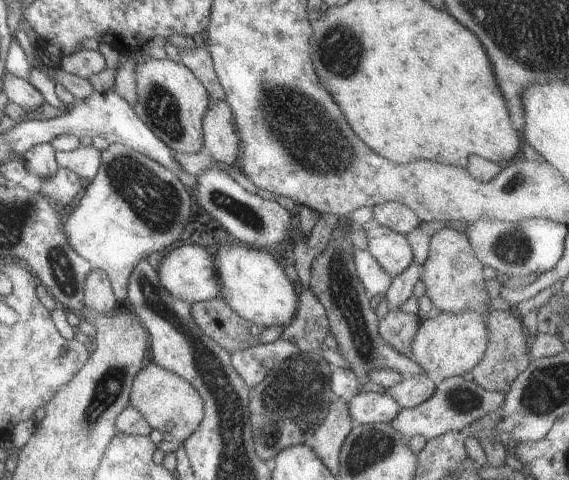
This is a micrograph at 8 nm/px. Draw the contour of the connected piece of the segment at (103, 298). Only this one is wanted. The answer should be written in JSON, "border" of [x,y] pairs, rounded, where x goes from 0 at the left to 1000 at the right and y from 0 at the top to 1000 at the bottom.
{"border":[[[163,558],[148,585],[148,625],[153,642],[170,652],[192,654],[209,642],[192,575],[174,558]]]}

